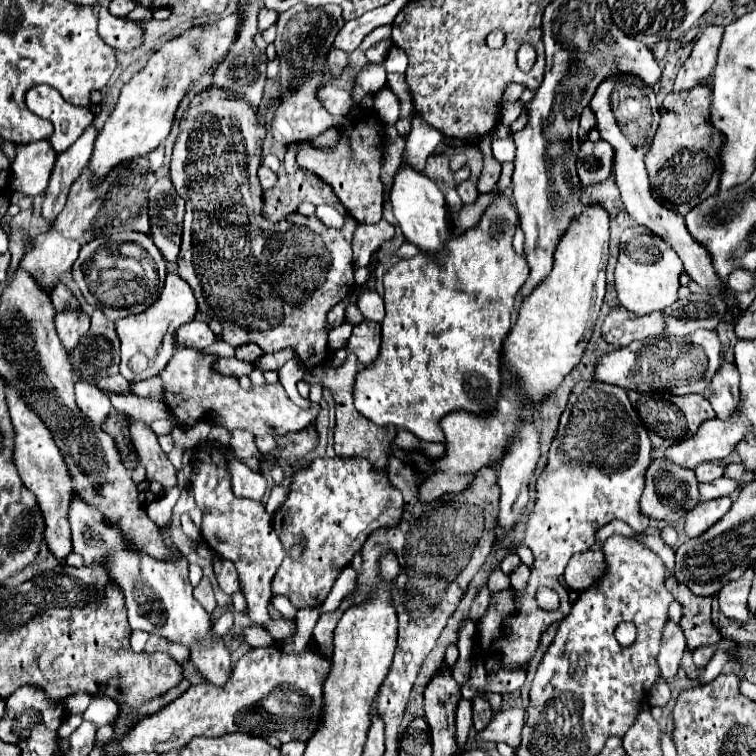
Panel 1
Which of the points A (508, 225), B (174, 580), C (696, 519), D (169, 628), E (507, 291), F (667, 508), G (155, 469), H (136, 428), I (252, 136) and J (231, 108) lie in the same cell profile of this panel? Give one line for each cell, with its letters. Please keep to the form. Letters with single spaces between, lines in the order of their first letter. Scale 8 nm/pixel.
A E
B D
C
F
G H
I J

